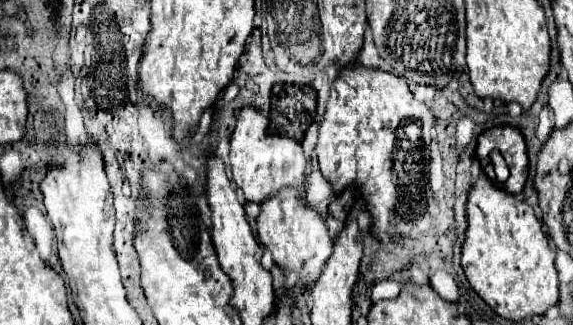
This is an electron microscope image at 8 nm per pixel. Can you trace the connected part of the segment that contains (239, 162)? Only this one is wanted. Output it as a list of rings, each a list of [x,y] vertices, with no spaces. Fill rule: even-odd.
[[[246,107],[238,115],[236,129],[230,139],[230,171],[232,181],[238,189],[242,189],[244,199],[248,203],[262,205],[266,199],[274,197],[284,187],[294,187],[300,191],[300,197],[306,201],[306,155],[298,141],[280,137],[280,135],[268,135],[266,133],[268,119],[252,109]]]

